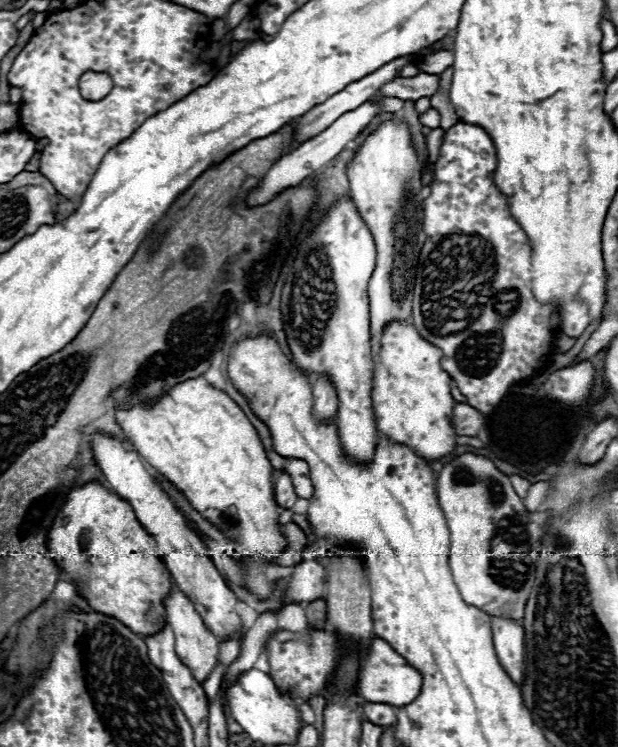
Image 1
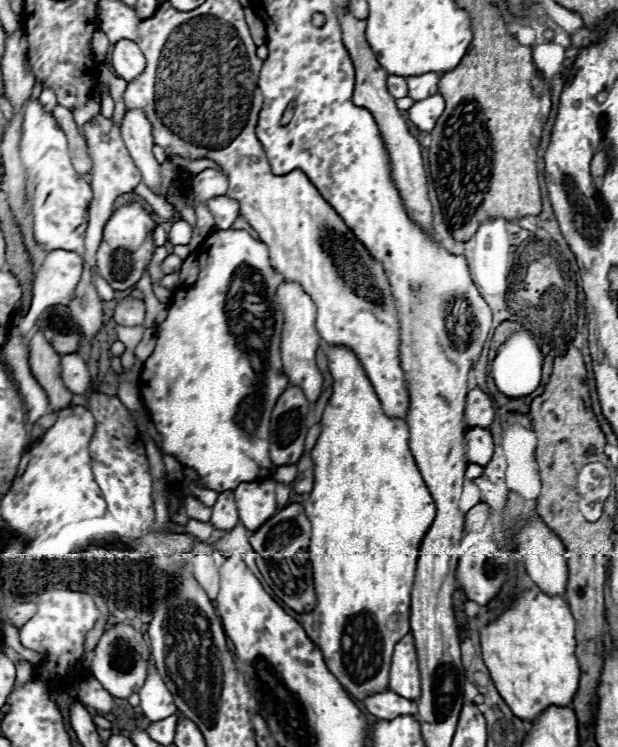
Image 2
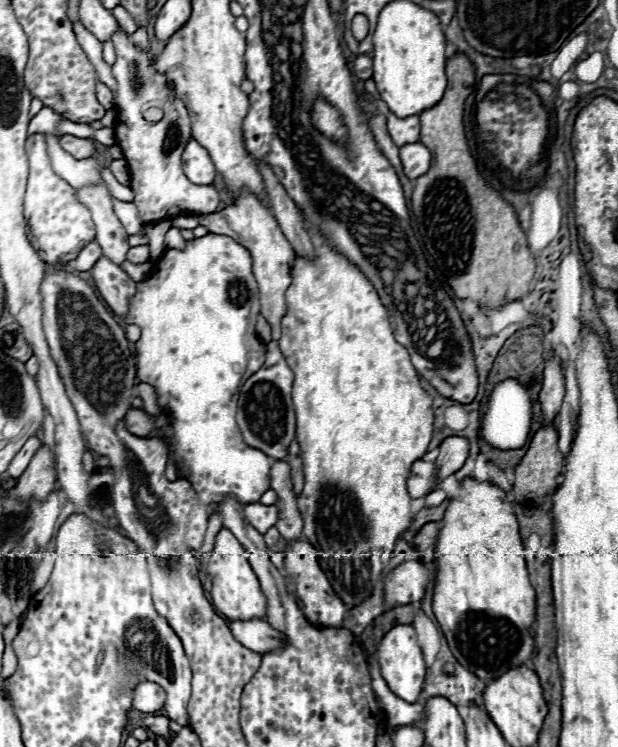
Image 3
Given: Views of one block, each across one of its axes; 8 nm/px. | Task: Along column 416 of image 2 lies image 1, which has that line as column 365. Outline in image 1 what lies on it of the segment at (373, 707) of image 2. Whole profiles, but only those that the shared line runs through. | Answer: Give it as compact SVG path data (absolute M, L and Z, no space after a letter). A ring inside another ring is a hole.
M366 702L364 704L364 712L368 716L368 720L376 726L390 726L396 722L396 712L390 704L384 702Z

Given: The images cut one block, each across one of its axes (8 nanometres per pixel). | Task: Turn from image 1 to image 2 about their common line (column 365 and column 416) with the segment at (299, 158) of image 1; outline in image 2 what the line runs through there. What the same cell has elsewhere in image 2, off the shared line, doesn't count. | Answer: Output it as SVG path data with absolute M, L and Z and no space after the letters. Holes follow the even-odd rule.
M434 94L426 100L416 102L410 110L408 116L412 120L412 124L420 130L420 132L430 132L436 124L436 118L440 118L440 114L444 112L444 100L440 94Z

